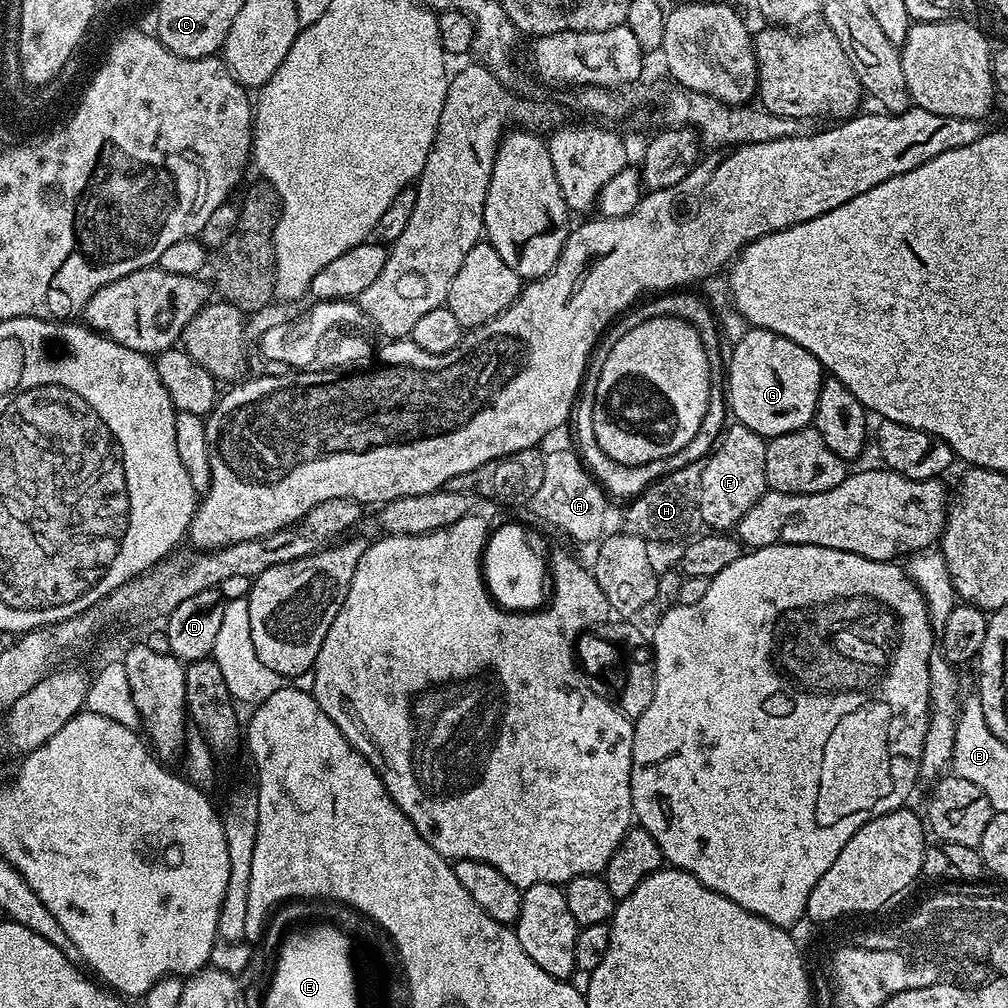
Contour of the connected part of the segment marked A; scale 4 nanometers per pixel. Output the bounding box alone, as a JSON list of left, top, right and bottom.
[530,448,609,545]

